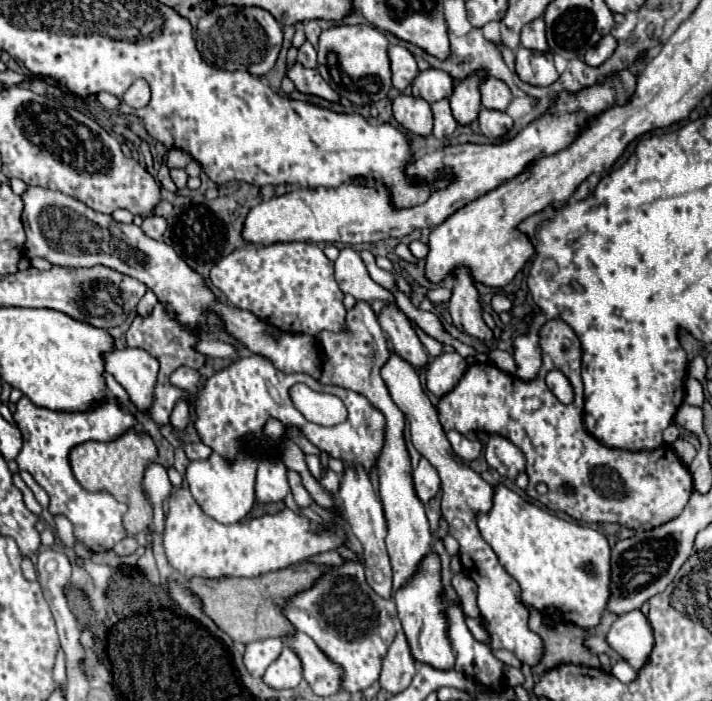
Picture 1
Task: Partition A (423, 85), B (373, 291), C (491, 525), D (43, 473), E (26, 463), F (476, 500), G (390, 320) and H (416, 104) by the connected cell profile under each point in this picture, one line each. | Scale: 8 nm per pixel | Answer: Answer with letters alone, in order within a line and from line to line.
A
B
C
D E
F
G
H

